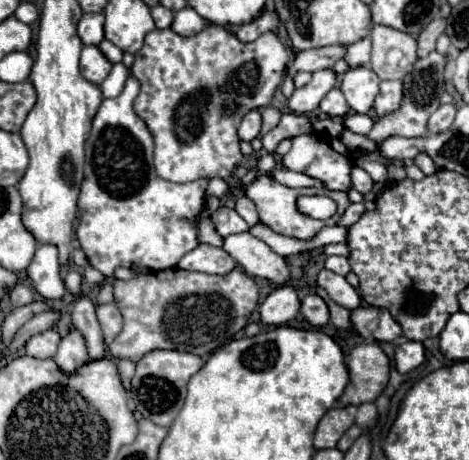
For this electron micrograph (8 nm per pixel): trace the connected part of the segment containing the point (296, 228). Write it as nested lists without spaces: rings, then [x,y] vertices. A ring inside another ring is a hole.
[[[259,175],[253,183],[249,183],[249,187],[245,187],[245,195],[255,203],[257,215],[259,215],[259,223],[271,227],[271,229],[273,229],[275,233],[279,233],[279,235],[289,235],[289,237],[297,237],[297,239],[311,239],[311,237],[315,237],[315,235],[319,233],[321,227],[325,227],[325,225],[335,225],[335,223],[339,221],[339,217],[341,217],[341,215],[345,213],[345,209],[349,207],[349,199],[347,199],[347,193],[341,193],[341,191],[330,191],[326,188],[310,188],[311,189],[291,189],[291,187],[281,185],[279,181],[275,181],[271,175]],[[318,193],[330,197],[339,205],[339,211],[337,211],[331,219],[327,219],[327,221],[313,219],[313,217],[309,217],[309,215],[303,215],[303,213],[297,209],[297,197],[299,197],[299,195],[317,195]]]

